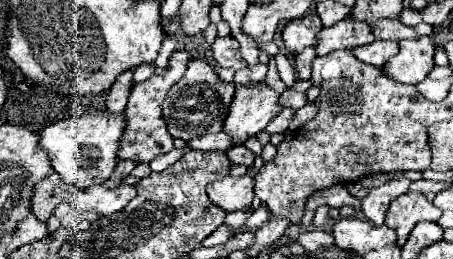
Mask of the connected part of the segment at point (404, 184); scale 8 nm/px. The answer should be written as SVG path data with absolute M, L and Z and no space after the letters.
M402 178L402 180L390 180L382 186L376 186L372 188L364 198L362 198L362 212L364 216L380 226L384 224L384 214L390 206L390 202L400 196L400 194L406 194L408 192L408 186L410 186L410 180L408 178Z

